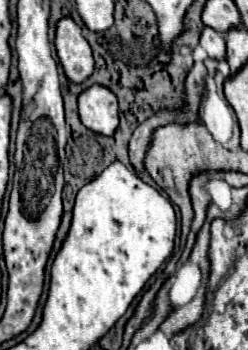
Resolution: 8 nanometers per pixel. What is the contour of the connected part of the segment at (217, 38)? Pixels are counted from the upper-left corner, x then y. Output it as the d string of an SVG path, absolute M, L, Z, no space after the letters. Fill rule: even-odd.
M204 27L200 33L200 45L206 49L206 53L212 59L224 59L226 57L226 41L224 41L224 33Z

